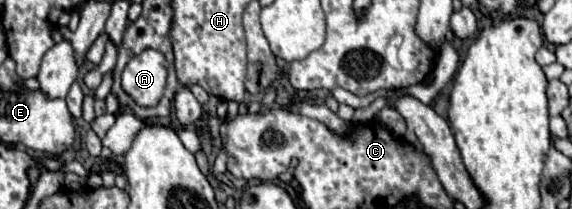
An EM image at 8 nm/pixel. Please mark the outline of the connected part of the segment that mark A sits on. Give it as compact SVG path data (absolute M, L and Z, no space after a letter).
M145 49L123 69L121 87L137 105L153 107L165 91L167 67L169 63L161 51Z

